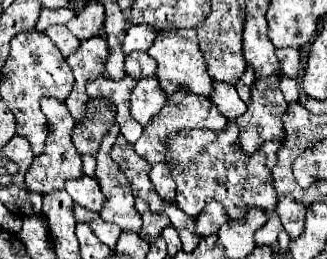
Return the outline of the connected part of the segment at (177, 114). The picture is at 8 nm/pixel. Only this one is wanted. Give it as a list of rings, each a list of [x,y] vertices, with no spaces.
[[[180,87],[178,91],[168,97],[164,111],[160,115],[156,115],[146,127],[142,137],[134,143],[136,153],[146,159],[148,163],[162,163],[166,161],[166,153],[168,153],[168,141],[172,135],[184,131],[184,129],[210,129],[210,131],[222,131],[228,127],[228,117],[224,117],[216,105],[208,99],[208,97],[200,97],[196,93],[192,93],[190,89]]]

